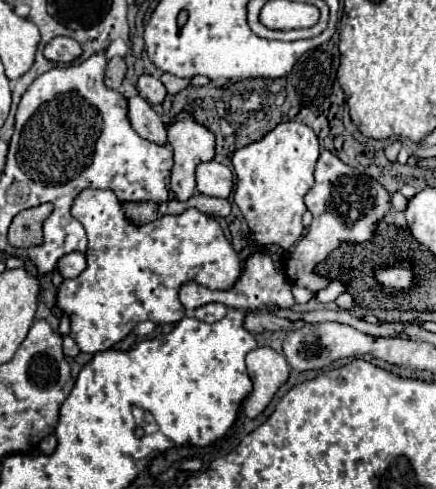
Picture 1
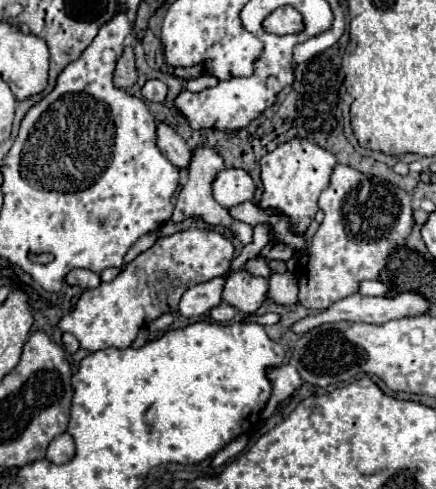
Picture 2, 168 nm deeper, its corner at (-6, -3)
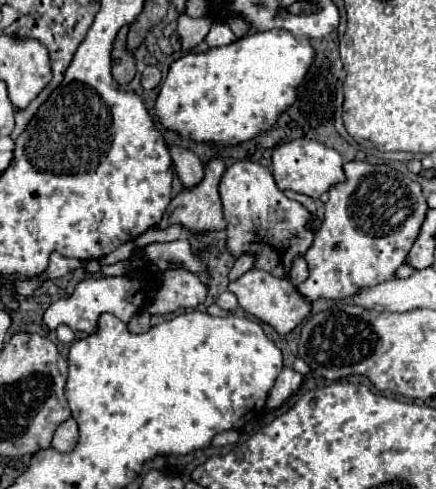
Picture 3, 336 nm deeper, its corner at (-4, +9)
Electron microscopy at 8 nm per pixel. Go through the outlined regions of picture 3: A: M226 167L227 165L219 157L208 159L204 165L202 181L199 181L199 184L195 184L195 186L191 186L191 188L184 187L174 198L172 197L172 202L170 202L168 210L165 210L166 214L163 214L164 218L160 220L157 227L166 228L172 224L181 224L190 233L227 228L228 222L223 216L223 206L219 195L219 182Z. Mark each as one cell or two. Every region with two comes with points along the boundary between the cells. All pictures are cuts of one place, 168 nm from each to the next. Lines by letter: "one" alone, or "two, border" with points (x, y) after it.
A: one

